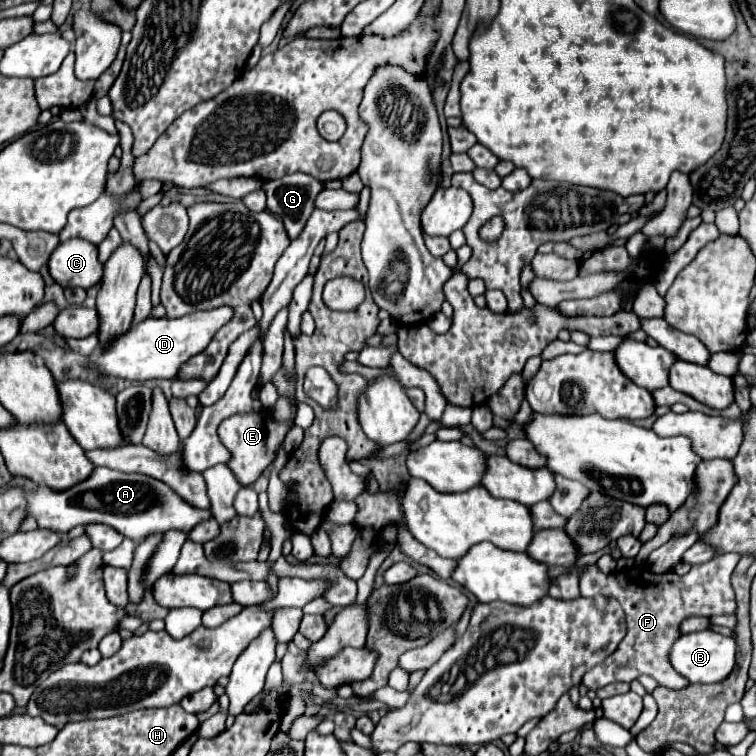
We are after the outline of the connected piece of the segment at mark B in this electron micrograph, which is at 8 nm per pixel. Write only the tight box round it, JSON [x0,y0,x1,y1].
[671,630,737,684]

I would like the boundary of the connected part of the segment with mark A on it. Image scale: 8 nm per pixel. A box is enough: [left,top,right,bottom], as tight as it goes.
[25,468,211,542]

